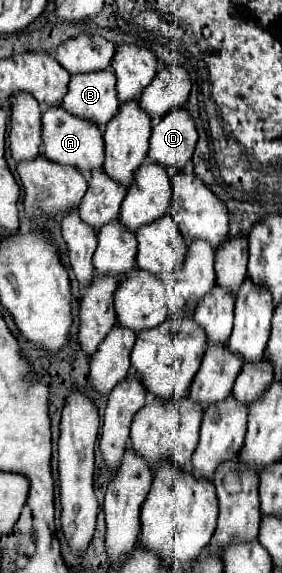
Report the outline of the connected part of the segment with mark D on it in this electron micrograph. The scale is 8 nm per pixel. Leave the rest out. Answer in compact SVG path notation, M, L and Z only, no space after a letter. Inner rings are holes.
M173 109L153 127L147 159L167 167L169 171L185 173L189 169L195 143L197 129L193 119L185 109Z

